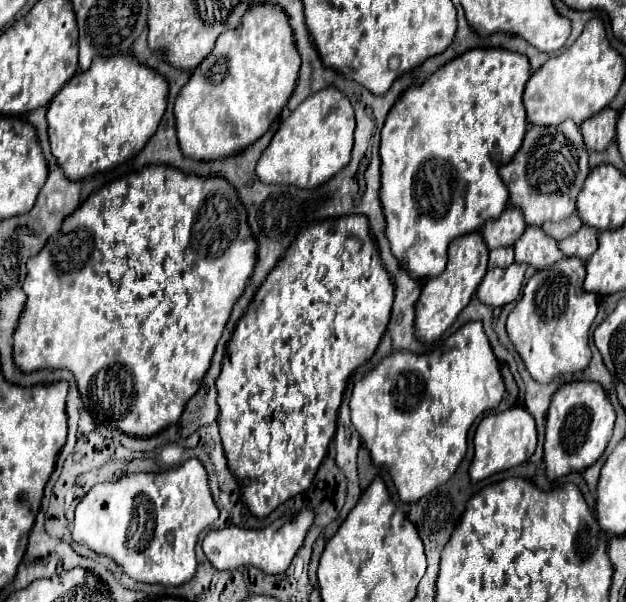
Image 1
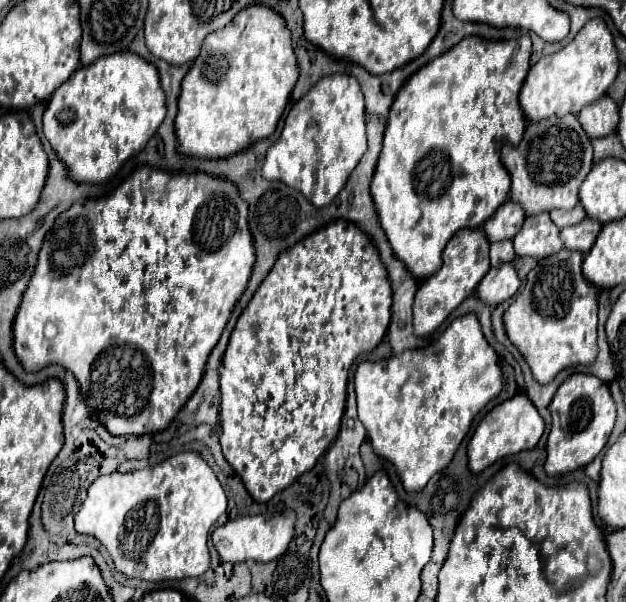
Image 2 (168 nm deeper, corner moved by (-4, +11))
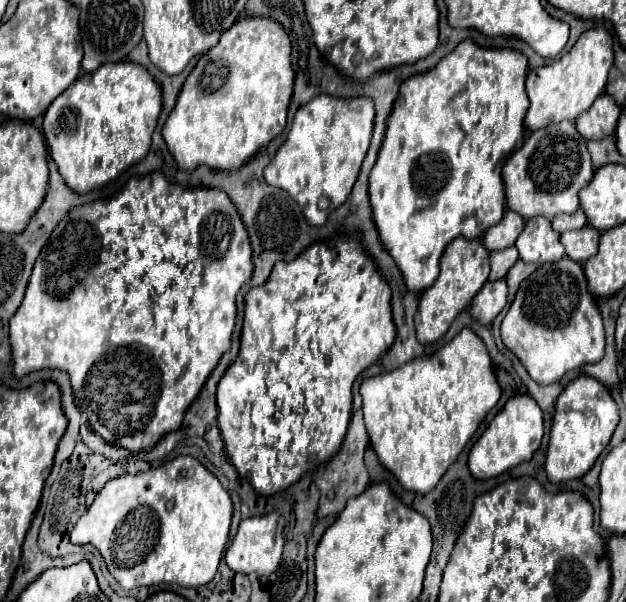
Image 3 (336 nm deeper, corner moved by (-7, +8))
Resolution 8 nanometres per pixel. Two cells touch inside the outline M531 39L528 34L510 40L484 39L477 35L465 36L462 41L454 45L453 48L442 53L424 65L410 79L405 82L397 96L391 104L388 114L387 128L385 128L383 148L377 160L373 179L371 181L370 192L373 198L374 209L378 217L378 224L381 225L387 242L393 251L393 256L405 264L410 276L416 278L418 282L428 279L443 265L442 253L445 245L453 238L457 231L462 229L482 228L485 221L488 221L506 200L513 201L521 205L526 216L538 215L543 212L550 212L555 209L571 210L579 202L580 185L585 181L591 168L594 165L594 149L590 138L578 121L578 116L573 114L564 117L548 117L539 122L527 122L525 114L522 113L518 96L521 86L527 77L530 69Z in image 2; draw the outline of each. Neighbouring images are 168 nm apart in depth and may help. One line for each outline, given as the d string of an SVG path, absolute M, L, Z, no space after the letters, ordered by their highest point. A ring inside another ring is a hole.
M528 34L510 40L484 39L477 35L465 36L462 41L453 48L442 53L424 65L410 79L405 82L391 104L388 114L387 128L385 128L383 148L377 160L370 192L373 198L374 209L378 217L378 224L381 225L387 242L393 251L393 256L405 264L410 276L418 282L428 279L443 265L442 253L445 245L453 238L457 231L462 229L482 228L485 221L488 221L497 211L501 204L506 202L510 196L510 176L503 163L501 163L500 152L504 145L519 145L526 129L527 120L519 105L518 96L521 86L527 77L530 69L531 39Z
M567 114L527 122L519 145L506 144L500 152L501 163L510 176L509 200L521 205L526 216L575 208L580 203L580 185L594 165L593 155L591 140L581 127L578 116Z

